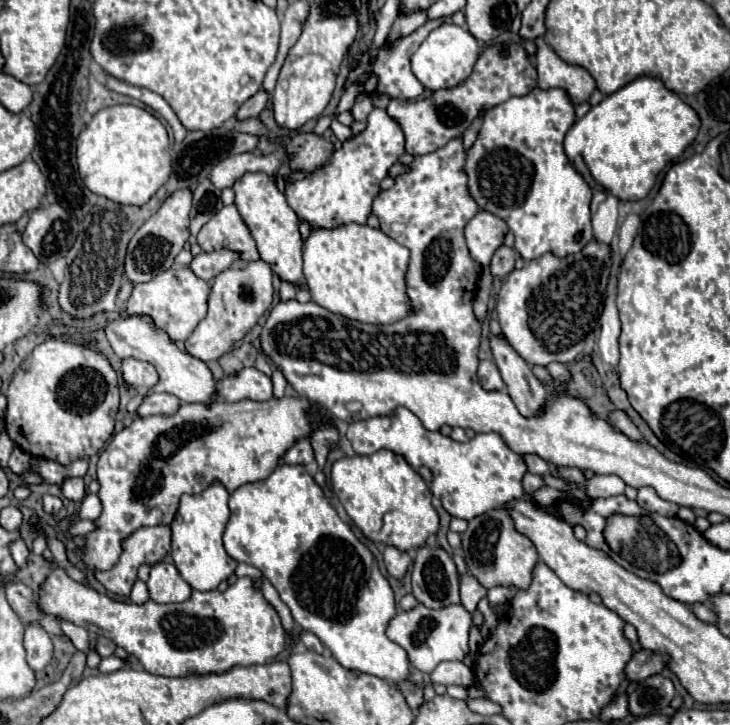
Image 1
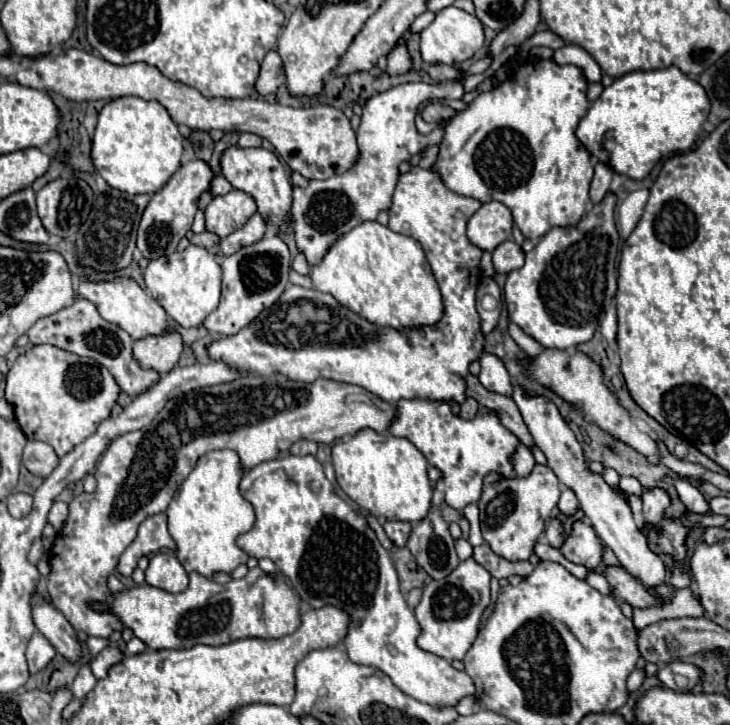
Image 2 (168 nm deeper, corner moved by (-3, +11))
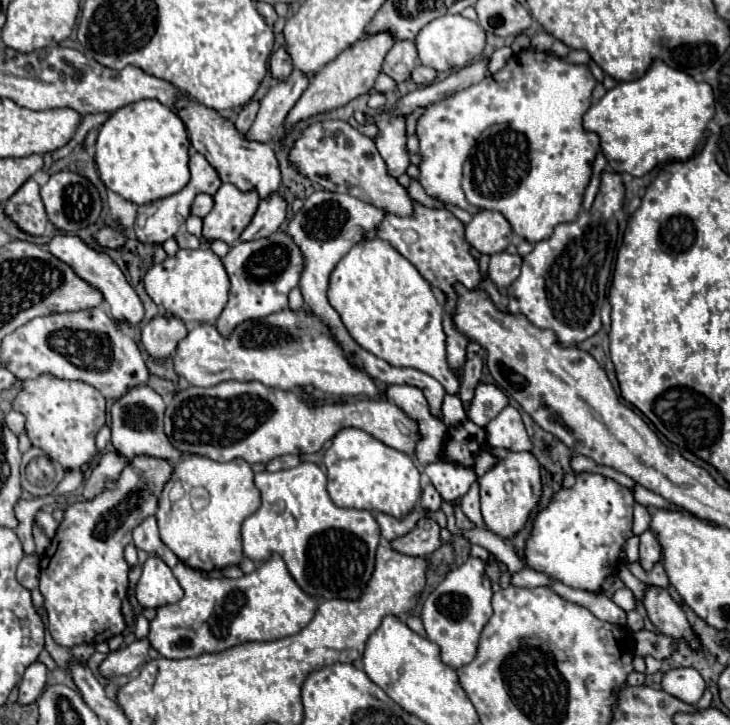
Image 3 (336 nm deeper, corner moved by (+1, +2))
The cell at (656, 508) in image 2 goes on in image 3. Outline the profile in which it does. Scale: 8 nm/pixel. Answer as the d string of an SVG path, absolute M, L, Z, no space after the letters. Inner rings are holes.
M647 529L639 535L639 555L641 555L639 563L645 571L651 571L653 565L659 561L659 541L651 533L651 529Z

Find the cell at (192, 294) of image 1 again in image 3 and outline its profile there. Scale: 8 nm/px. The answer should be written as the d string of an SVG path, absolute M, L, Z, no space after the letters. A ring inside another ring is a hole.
M179 249L177 255L167 257L163 263L153 265L145 275L145 291L153 303L165 309L169 315L179 317L185 323L211 321L215 323L227 303L229 277L221 259L211 249Z

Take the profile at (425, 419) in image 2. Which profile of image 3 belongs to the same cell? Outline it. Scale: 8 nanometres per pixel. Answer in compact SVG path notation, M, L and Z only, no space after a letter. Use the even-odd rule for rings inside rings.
M467 419L447 429L447 437L443 441L443 459L461 467L473 467L475 457L481 453L485 443L487 431Z

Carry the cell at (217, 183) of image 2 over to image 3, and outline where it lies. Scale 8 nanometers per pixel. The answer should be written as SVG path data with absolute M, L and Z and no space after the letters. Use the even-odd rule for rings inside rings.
M201 193L199 197L195 197L191 213L193 213L193 215L197 215L197 217L205 217L205 215L207 215L207 213L213 209L213 205L215 205L215 201L213 201L213 195Z

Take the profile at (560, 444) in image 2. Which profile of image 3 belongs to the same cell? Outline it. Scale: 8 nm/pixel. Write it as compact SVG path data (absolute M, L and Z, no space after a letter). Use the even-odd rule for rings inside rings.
M647 585L645 595L643 595L643 605L657 631L661 631L673 639L691 639L693 637L693 631L687 623L685 613L671 599L667 589Z

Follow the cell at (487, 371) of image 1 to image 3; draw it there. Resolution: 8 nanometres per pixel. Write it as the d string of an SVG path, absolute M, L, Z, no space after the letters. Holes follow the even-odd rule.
M479 383L477 389L475 389L475 397L473 397L473 403L469 407L467 417L473 423L485 427L507 405L509 405L509 399L497 385L493 385L493 383Z

